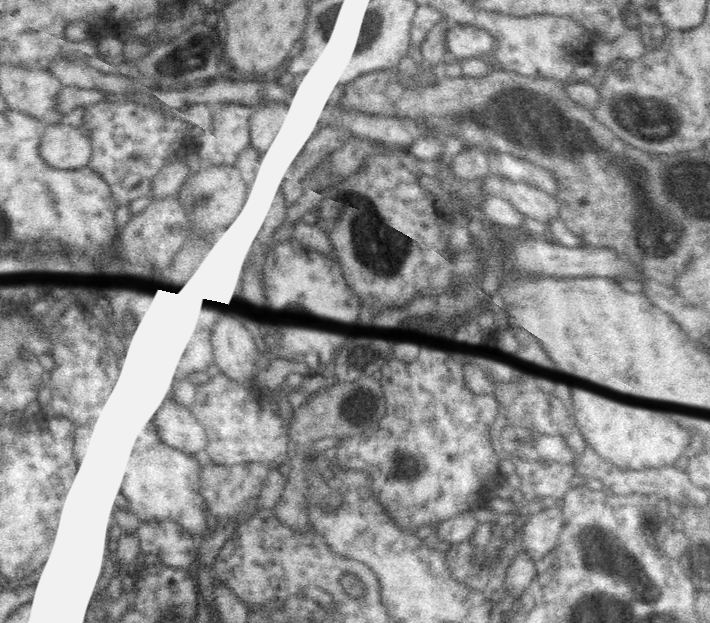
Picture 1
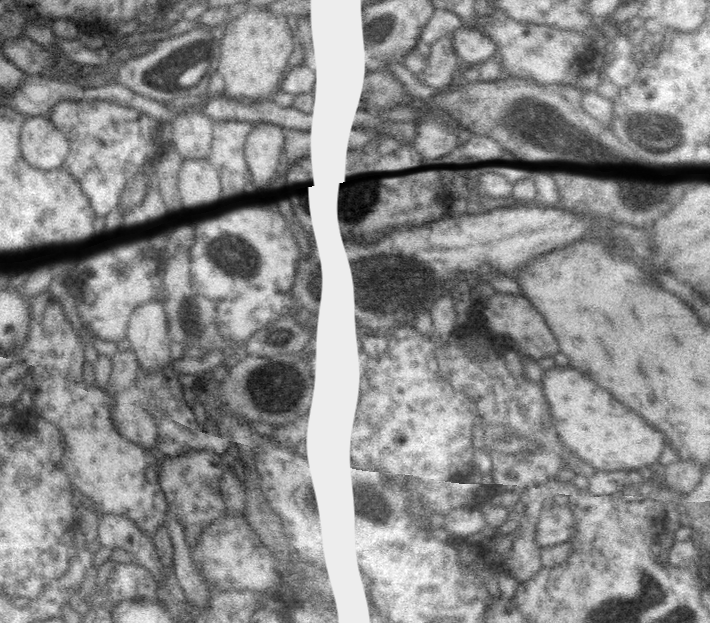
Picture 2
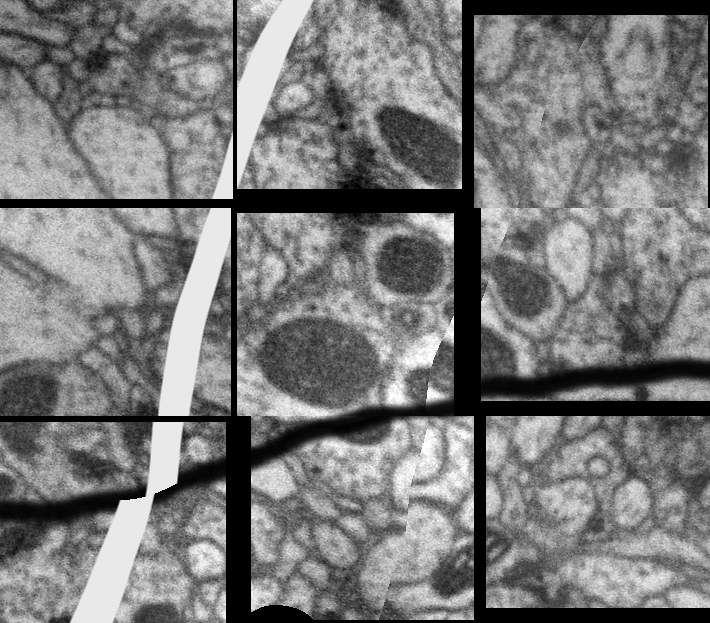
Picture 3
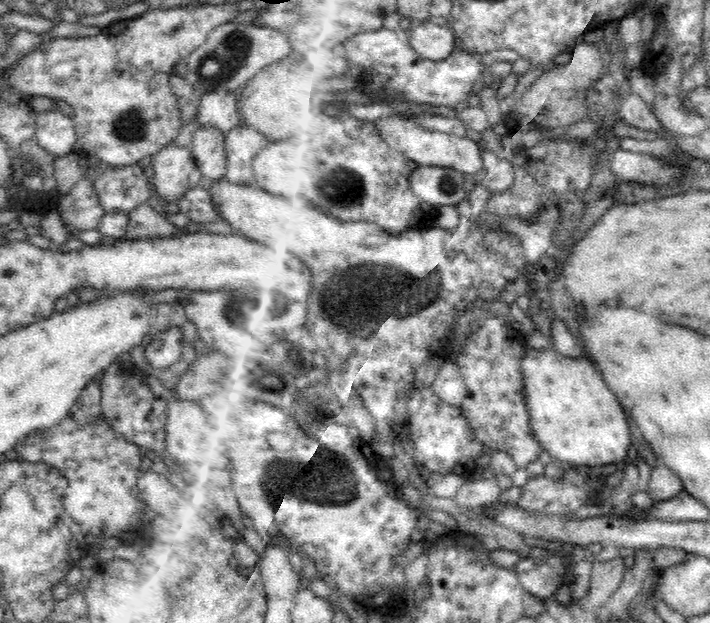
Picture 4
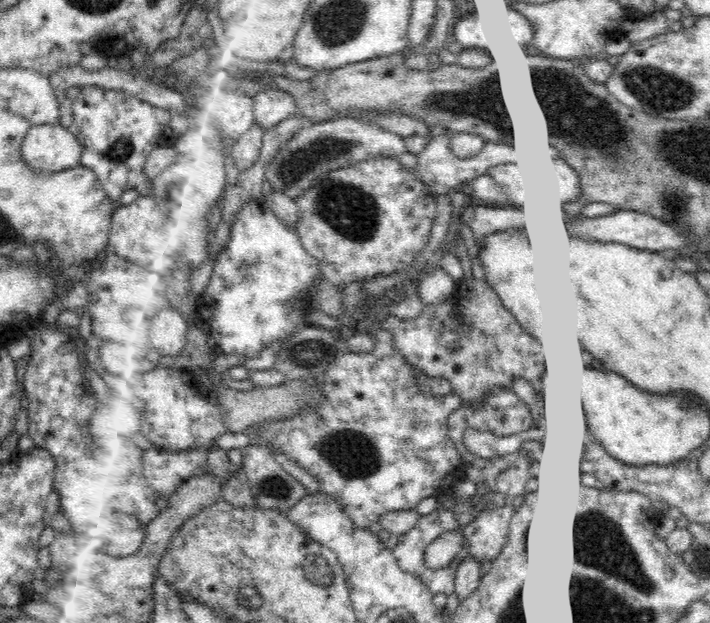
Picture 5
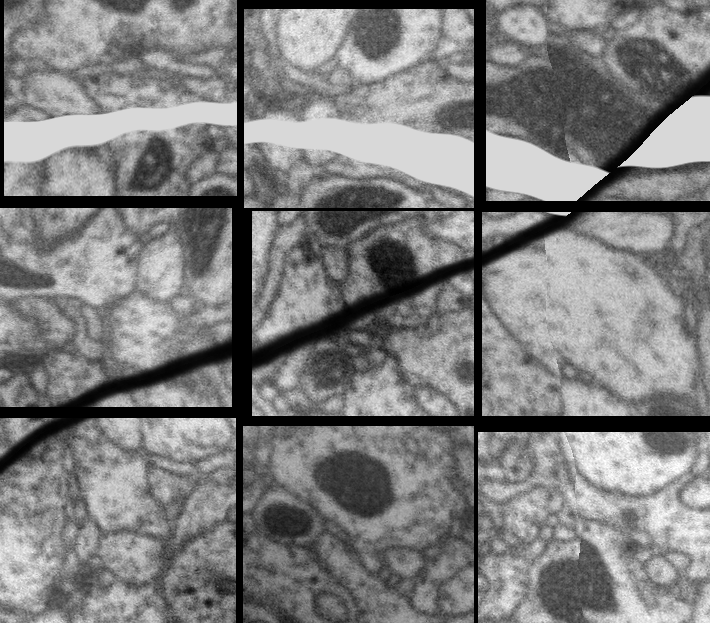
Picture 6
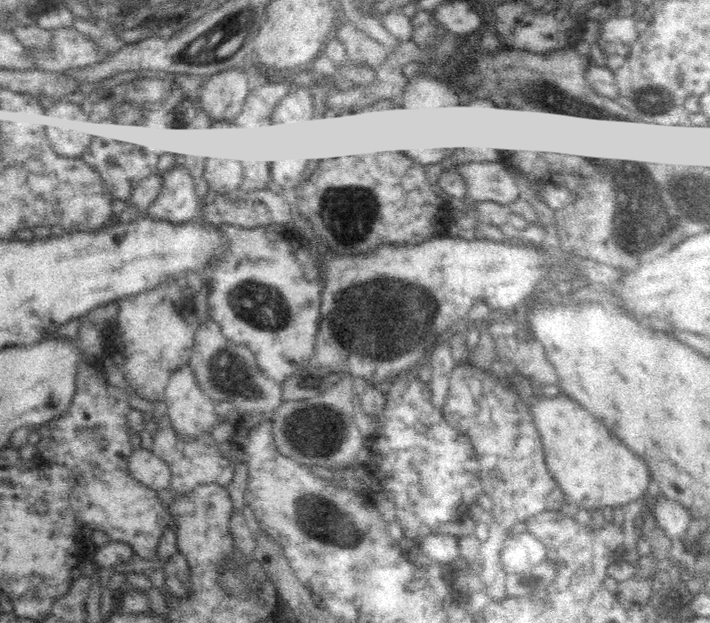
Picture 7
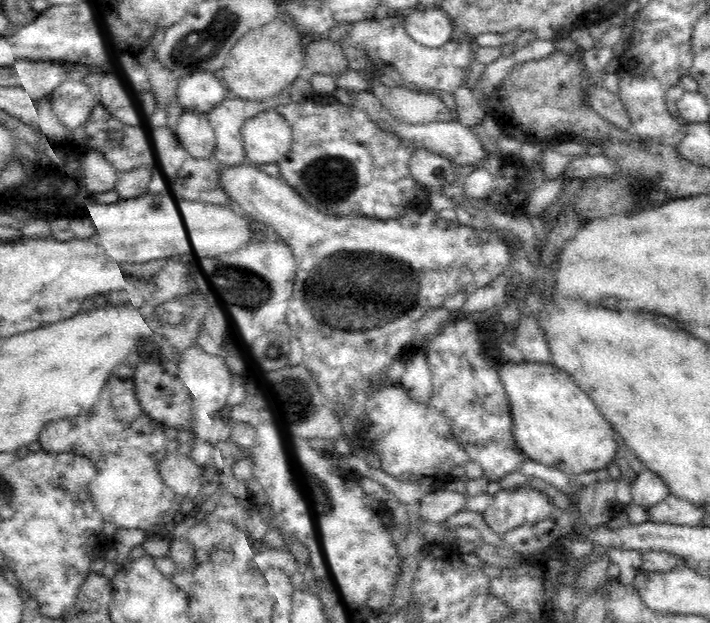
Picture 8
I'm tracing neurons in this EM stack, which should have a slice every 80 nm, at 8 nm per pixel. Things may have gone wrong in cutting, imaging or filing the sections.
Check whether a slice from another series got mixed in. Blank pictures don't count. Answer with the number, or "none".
none

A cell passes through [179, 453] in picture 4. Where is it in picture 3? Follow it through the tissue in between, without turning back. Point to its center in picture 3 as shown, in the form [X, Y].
[567, 249]

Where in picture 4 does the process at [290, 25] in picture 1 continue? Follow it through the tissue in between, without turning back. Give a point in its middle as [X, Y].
[275, 101]

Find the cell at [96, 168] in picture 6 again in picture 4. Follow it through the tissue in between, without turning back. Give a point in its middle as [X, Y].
[56, 132]

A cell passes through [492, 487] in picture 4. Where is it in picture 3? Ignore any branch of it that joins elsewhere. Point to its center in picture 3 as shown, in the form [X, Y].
[291, 97]

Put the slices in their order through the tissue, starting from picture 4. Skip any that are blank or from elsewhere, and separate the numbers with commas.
4, 8, 3, 7, 2, 1, 5, 6

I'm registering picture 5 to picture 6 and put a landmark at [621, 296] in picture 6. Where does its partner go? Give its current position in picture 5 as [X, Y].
[650, 291]

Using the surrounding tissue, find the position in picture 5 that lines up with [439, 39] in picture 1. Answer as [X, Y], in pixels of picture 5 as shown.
[438, 30]

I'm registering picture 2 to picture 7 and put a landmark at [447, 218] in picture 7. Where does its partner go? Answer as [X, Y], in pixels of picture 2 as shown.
[450, 192]

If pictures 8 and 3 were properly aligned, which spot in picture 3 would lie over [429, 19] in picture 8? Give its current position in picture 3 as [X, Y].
[210, 570]

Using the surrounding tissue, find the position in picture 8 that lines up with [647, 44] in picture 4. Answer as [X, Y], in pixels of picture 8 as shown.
[628, 49]

